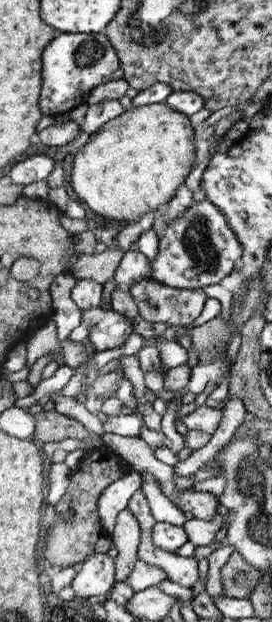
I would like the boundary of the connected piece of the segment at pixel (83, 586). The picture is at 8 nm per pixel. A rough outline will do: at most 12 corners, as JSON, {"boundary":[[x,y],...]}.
{"boundary":[[97,553],[78,564],[71,587],[81,600],[111,592],[114,560]]}

